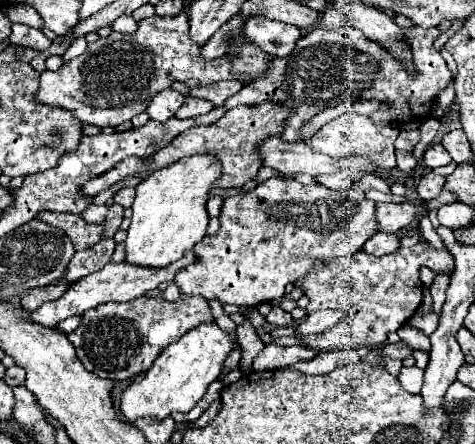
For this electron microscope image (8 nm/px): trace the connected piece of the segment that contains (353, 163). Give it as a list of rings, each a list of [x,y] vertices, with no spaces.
[[[268,137],[258,145],[258,153],[262,155],[262,165],[274,167],[284,175],[308,173],[316,177],[320,173],[336,173],[340,169],[362,169],[366,173],[374,173],[374,167],[366,157],[336,161],[328,155],[312,151],[312,147],[304,141],[284,143],[280,137]]]

